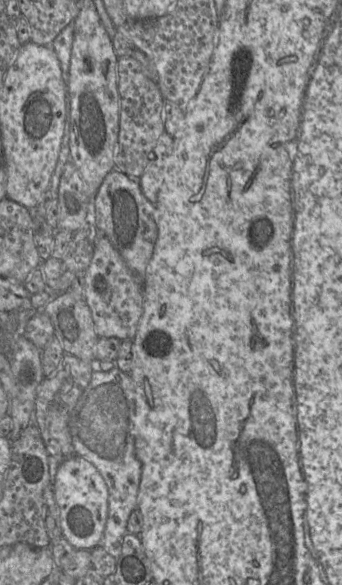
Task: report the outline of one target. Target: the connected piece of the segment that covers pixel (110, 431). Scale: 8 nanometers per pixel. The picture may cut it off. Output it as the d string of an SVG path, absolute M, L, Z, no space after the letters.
M114 367L108 372L93 371L88 386L67 415L67 429L75 454L91 462L108 487L108 518L99 546L117 557L123 536L128 532L130 514L137 509L142 476L135 454L135 390L128 373Z

